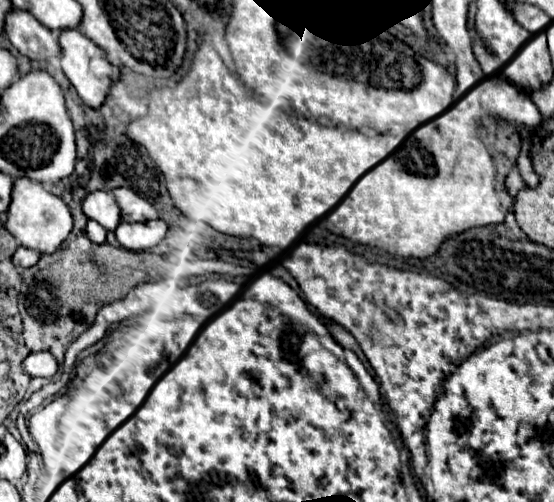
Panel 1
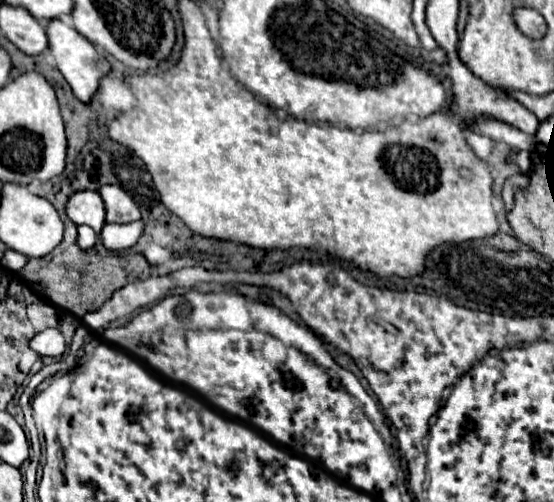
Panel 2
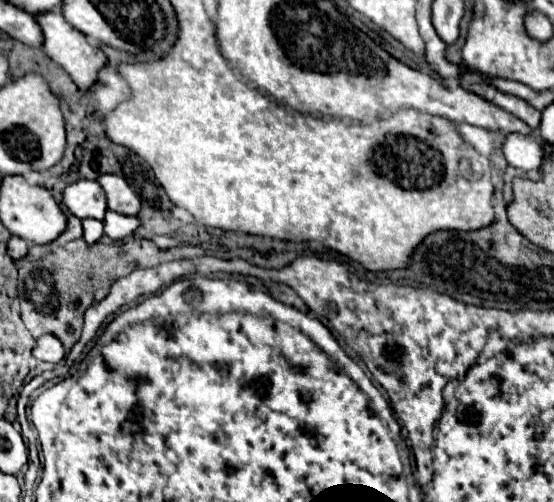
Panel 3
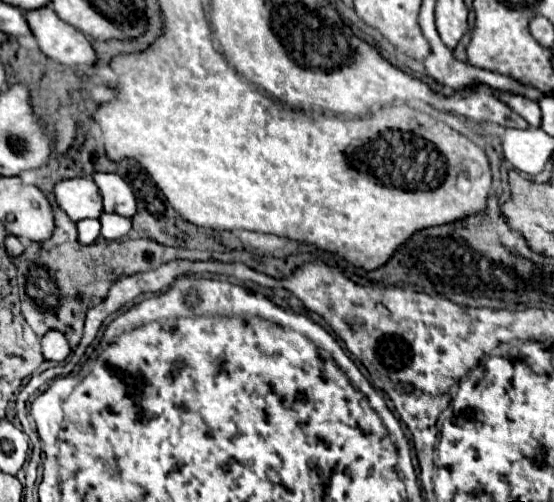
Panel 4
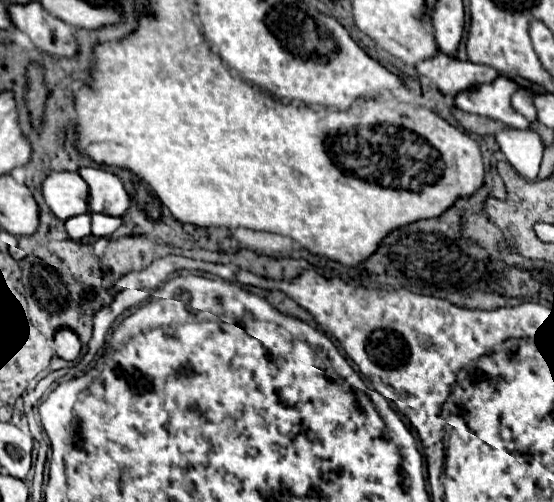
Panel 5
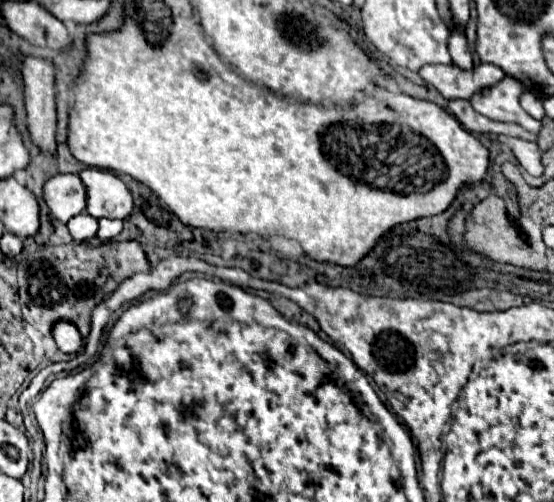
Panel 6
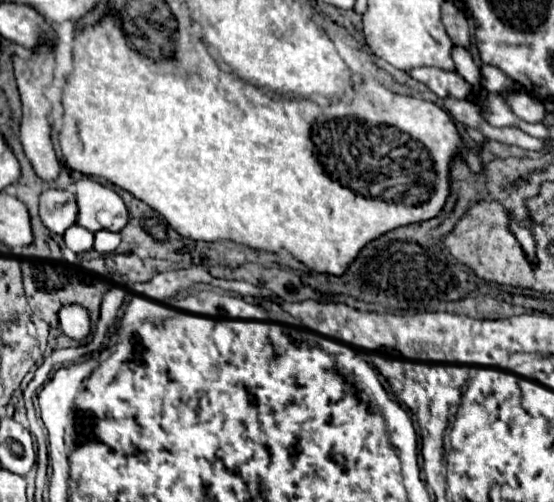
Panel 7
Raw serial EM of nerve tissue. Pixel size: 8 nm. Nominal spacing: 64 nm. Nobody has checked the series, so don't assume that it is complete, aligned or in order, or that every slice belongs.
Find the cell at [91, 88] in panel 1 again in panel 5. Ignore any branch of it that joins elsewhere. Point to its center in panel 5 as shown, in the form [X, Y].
[48, 34]

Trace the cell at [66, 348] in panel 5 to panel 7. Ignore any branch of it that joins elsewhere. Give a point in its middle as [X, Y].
[76, 322]

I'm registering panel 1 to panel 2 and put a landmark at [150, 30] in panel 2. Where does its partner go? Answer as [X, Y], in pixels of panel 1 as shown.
[153, 33]

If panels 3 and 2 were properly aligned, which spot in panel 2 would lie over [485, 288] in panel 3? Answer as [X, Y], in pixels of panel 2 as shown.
[482, 294]

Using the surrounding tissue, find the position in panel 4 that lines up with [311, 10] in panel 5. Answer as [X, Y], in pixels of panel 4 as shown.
[317, 13]

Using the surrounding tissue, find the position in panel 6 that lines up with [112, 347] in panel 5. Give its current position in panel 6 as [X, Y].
[106, 344]

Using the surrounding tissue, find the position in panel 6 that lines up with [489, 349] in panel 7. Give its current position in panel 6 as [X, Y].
[492, 337]

